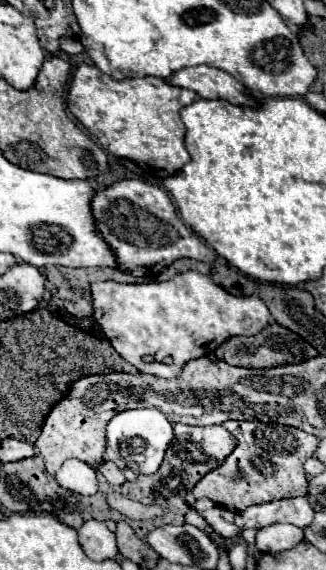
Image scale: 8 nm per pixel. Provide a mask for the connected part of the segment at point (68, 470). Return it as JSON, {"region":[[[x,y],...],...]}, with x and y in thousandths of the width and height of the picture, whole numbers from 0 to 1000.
{"region":[[[202,807],[190,814],[190,821],[172,832],[172,842],[190,856],[221,860],[233,867],[252,870],[288,870],[301,863],[301,842],[294,842],[294,828],[245,811],[245,807]]]}

